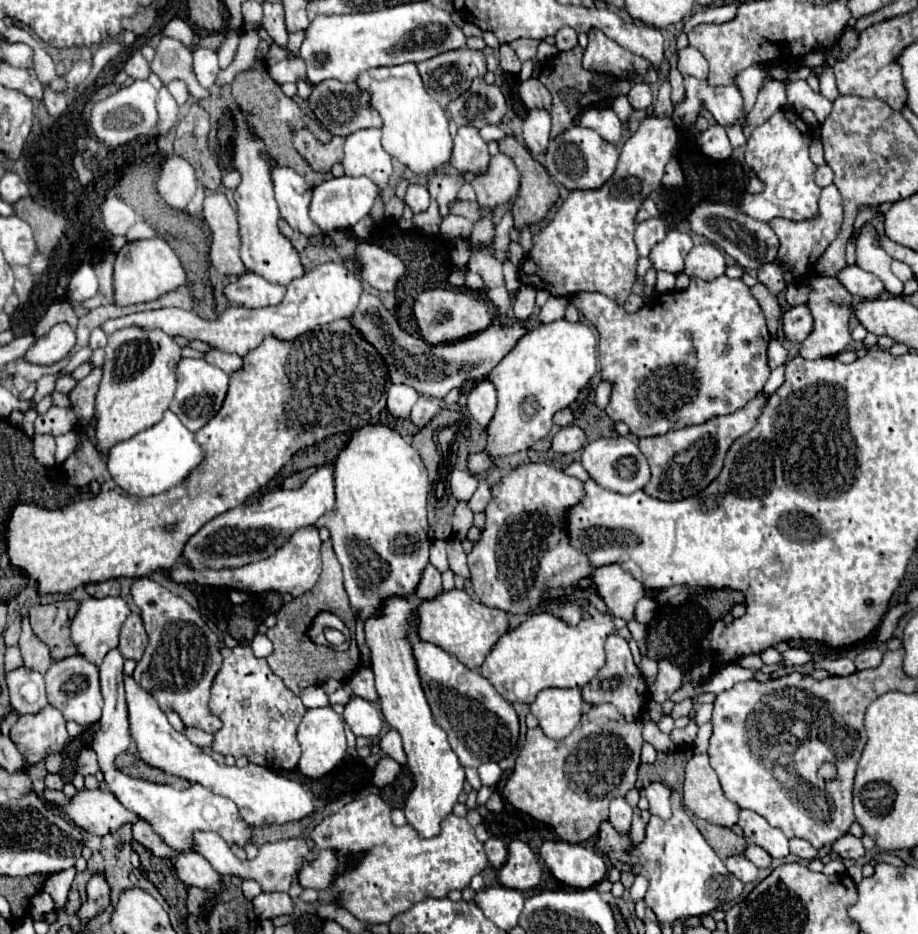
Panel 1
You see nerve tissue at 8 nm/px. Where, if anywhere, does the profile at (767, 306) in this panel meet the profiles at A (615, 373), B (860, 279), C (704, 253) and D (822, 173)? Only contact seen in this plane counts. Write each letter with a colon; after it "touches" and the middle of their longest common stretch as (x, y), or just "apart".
A: touches (762, 312)
B: apart
C: apart
D: apart

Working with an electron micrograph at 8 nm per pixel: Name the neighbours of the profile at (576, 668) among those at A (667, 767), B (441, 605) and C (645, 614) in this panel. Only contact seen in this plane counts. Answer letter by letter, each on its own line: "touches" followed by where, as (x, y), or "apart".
A: apart
B: touches (501, 635)
C: apart

